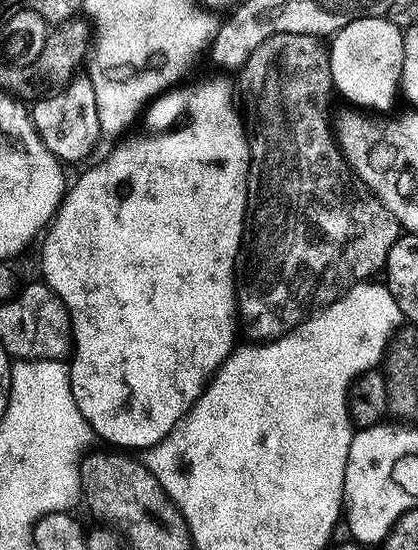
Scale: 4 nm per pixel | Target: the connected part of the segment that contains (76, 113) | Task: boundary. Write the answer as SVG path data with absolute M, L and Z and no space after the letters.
M88 79L74 80L65 88L63 95L39 98L31 106L31 119L45 147L66 165L86 158L102 139L96 93Z

